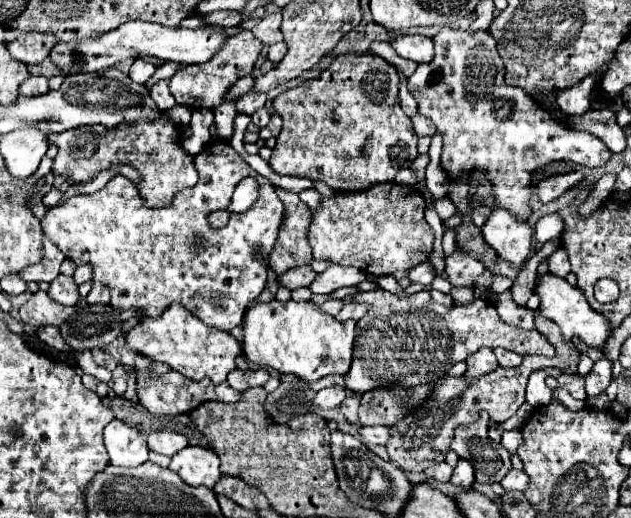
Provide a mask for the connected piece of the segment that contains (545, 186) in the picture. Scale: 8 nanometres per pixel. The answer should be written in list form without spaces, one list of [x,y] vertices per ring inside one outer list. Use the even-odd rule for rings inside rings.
[[[569,172],[569,174],[557,174],[541,180],[537,184],[537,194],[541,202],[551,202],[557,196],[561,196],[567,188],[577,186],[583,180],[583,172]]]

